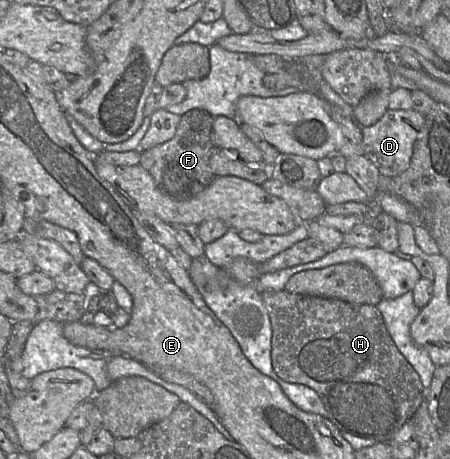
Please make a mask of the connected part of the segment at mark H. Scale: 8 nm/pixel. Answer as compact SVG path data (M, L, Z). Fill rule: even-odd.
M286 289L280 291L263 292L262 299L268 312L271 329L271 363L274 373L282 380L307 386L313 389L324 404L327 411L327 419L340 431L357 438L374 439L378 443L391 442L400 429L412 419L423 400L426 399L426 391L419 374L407 361L392 340L382 314L375 305L353 304L336 298L323 298L312 295L296 294Z

